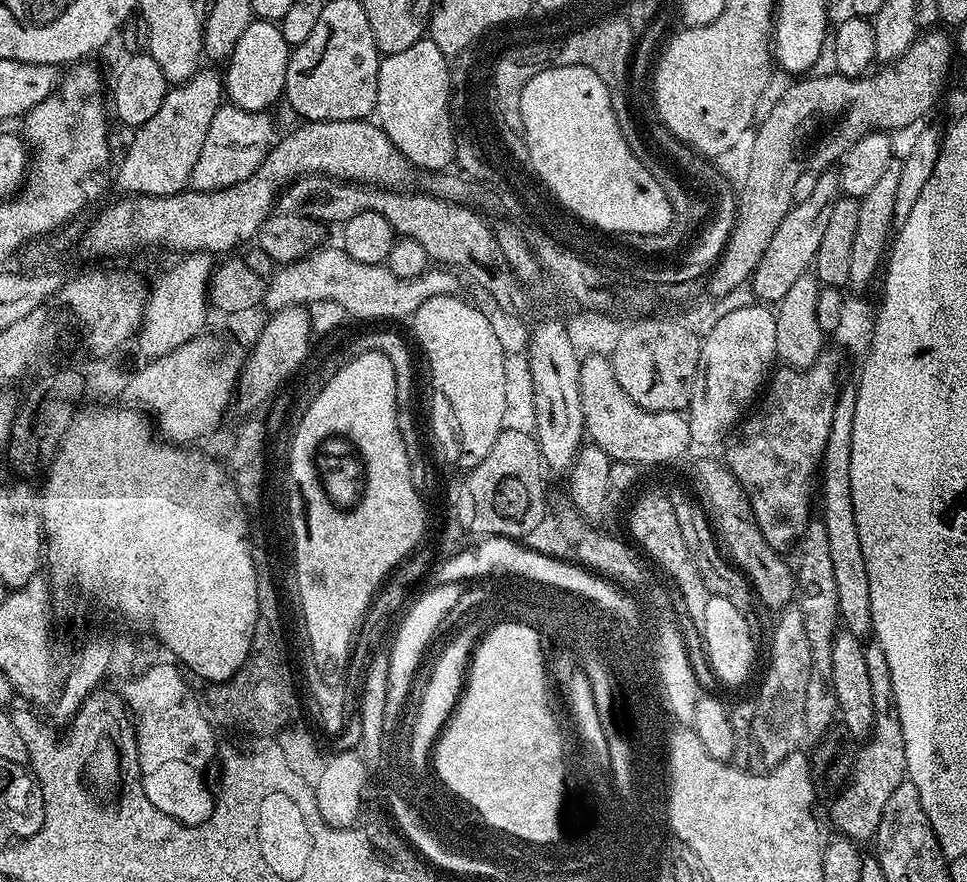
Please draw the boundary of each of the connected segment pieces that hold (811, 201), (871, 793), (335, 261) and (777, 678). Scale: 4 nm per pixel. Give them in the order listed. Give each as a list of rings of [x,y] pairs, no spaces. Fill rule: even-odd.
[[[825,170],[813,180],[816,181],[813,182],[812,189],[793,203],[786,218],[782,218],[782,223],[778,225],[778,230],[774,230],[774,238],[770,238],[766,254],[758,258],[758,266],[752,272],[750,289],[756,295],[753,297],[769,306],[779,304],[782,298],[786,298],[790,286],[798,282],[798,278],[809,275],[810,269],[815,265],[818,245],[822,243],[830,213],[834,211],[834,202],[838,202],[842,195],[840,177],[835,171]]]
[[[872,642],[864,649],[866,654],[866,667],[870,669],[870,687],[874,694],[874,724],[872,733],[859,745],[860,753],[856,756],[856,765],[852,768],[852,777],[848,785],[837,794],[828,808],[828,816],[832,824],[837,828],[841,837],[853,842],[860,840],[871,841],[878,830],[878,822],[882,818],[882,810],[886,810],[886,801],[890,794],[898,790],[898,786],[908,775],[908,763],[906,762],[906,742],[902,738],[902,722],[898,718],[898,702],[894,698],[894,682],[890,678],[890,665],[886,663],[886,654],[882,654],[882,646]]]
[[[342,246],[336,248],[324,248],[313,250],[304,257],[303,260],[296,260],[292,264],[285,264],[277,267],[267,281],[263,307],[268,310],[285,308],[291,304],[303,305],[305,302],[319,302],[321,300],[333,300],[338,302],[349,317],[357,316],[360,320],[400,320],[410,318],[426,302],[426,298],[435,296],[446,296],[457,291],[456,280],[451,271],[440,266],[429,267],[428,271],[422,275],[414,277],[413,280],[399,280],[393,272],[384,264],[367,264],[357,262],[355,258],[350,258]]]
[[[789,606],[775,618],[768,669],[760,684],[760,697],[754,700],[755,712],[750,729],[750,739],[756,743],[761,758],[768,766],[780,764],[787,755],[801,747],[800,743],[806,737],[806,686],[810,686],[812,677],[812,647],[806,638],[802,610],[799,606]]]

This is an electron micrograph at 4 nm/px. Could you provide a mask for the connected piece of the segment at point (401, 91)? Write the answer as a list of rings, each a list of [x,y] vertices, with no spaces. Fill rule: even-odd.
[[[431,38],[414,42],[414,46],[406,46],[406,50],[387,53],[378,70],[375,119],[413,169],[425,168],[423,171],[428,174],[451,169],[456,159],[449,108],[454,76],[448,70],[449,57],[438,50]]]

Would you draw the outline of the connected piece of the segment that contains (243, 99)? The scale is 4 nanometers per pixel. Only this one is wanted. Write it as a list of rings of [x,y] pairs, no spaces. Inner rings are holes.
[[[253,19],[252,24],[246,26],[242,38],[238,38],[238,46],[234,46],[226,61],[228,72],[223,73],[223,81],[227,99],[242,110],[268,112],[271,104],[284,95],[289,55],[290,45],[286,38],[282,38],[279,23]]]

